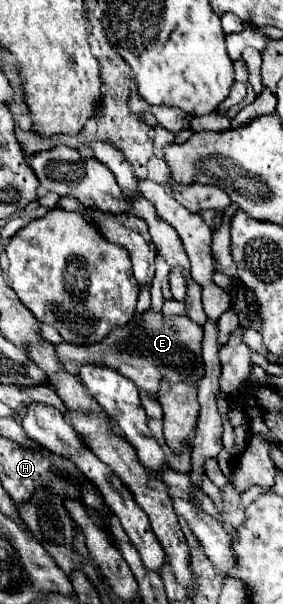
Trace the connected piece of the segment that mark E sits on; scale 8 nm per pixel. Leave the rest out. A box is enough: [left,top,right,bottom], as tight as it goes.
[55,308,203,400]

